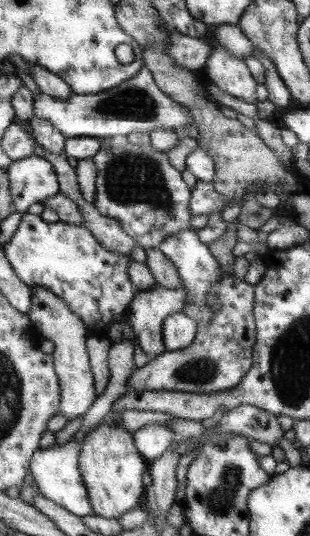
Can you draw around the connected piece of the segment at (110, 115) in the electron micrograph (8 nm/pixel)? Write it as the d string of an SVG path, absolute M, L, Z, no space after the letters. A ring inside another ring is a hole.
M143 65L133 78L99 94L79 95L59 100L48 94L34 94L33 117L49 120L66 138L85 136L95 139L113 139L133 133L151 135L157 129L171 129L177 134L193 125L191 114L176 100L169 97L157 84L152 72Z

